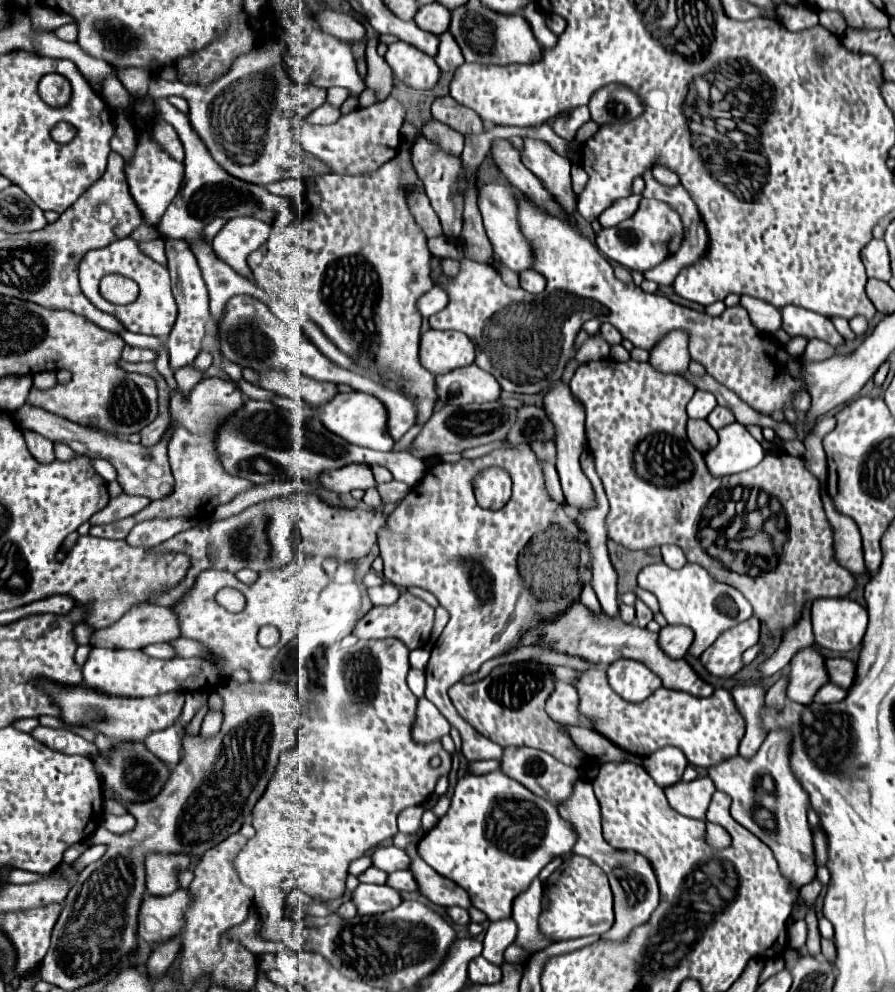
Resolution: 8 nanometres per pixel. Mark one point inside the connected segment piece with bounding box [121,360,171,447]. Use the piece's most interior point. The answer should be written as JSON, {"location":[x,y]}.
{"location":[150,435]}

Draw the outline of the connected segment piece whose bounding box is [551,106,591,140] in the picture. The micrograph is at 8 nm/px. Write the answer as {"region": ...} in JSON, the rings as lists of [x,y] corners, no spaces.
{"region":[[[579,106],[579,108],[571,110],[569,114],[559,116],[551,126],[553,126],[553,130],[555,130],[561,138],[573,140],[573,138],[575,138],[575,132],[577,132],[585,122],[589,122],[589,120],[591,120],[589,108],[587,108],[587,106]]]}

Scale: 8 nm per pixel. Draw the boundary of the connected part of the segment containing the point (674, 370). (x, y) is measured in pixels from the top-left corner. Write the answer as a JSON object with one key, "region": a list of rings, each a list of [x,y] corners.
{"region":[[[671,332],[665,336],[651,352],[651,366],[663,374],[683,374],[689,368],[689,352],[687,352],[687,334]]]}

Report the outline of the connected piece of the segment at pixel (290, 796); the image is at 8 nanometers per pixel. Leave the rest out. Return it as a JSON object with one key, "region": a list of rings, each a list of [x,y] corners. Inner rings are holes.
{"region":[[[359,640],[345,650],[327,648],[323,654],[325,664],[317,678],[313,680],[311,674],[309,680],[299,680],[303,706],[299,744],[279,756],[275,774],[253,808],[257,834],[233,862],[243,884],[253,890],[275,886],[285,894],[299,888],[307,896],[325,902],[341,898],[349,874],[347,864],[383,840],[393,838],[397,834],[397,814],[409,806],[423,804],[433,794],[439,776],[451,772],[451,756],[441,744],[417,744],[411,738],[417,696],[407,686],[409,652],[401,640]],[[433,756],[441,758],[439,768],[429,766]],[[303,762],[323,762],[323,778],[307,774]]]}

